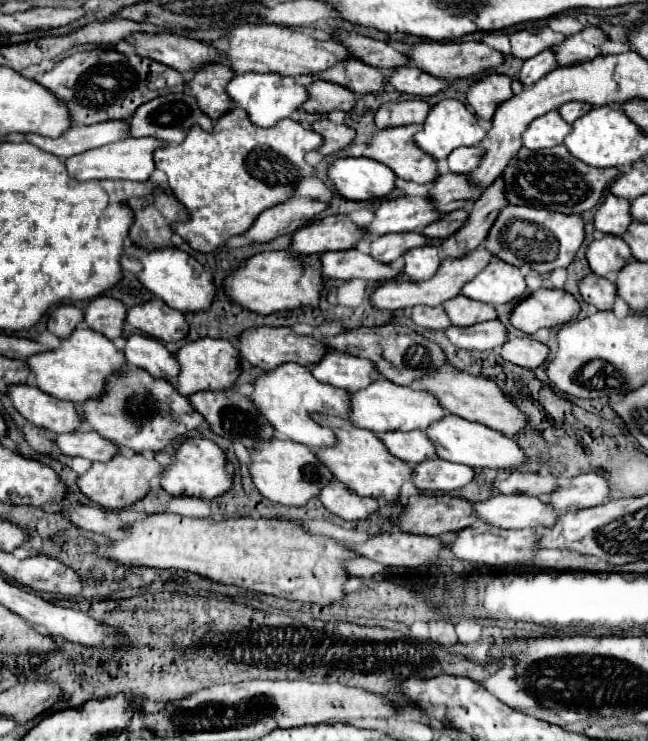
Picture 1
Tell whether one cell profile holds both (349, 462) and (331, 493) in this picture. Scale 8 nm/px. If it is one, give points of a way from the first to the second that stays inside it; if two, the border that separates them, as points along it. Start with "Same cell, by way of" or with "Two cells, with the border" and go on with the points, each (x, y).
Two cells, with the border (334, 480), (343, 483), (343, 485), (346, 485), (351, 491), (357, 493), (357, 495), (363, 497), (374, 497), (377, 499)

